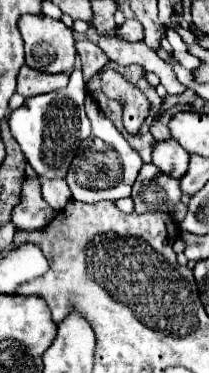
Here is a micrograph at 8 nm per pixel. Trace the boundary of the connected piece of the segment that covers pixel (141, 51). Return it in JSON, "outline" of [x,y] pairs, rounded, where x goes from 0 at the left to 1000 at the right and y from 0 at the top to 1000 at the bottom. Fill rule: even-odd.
{"outline":[[[526,94],[526,99],[478,99],[469,121],[517,142],[526,164],[545,164],[584,180],[632,174],[632,169],[670,169],[670,174],[689,174],[699,190],[746,196],[766,206],[766,223],[794,228],[794,244],[813,255],[861,255],[880,244],[880,228],[861,228],[823,180],[804,169],[785,169],[746,147],[746,137],[708,131],[679,110],[670,115],[603,115],[593,105]]]}

